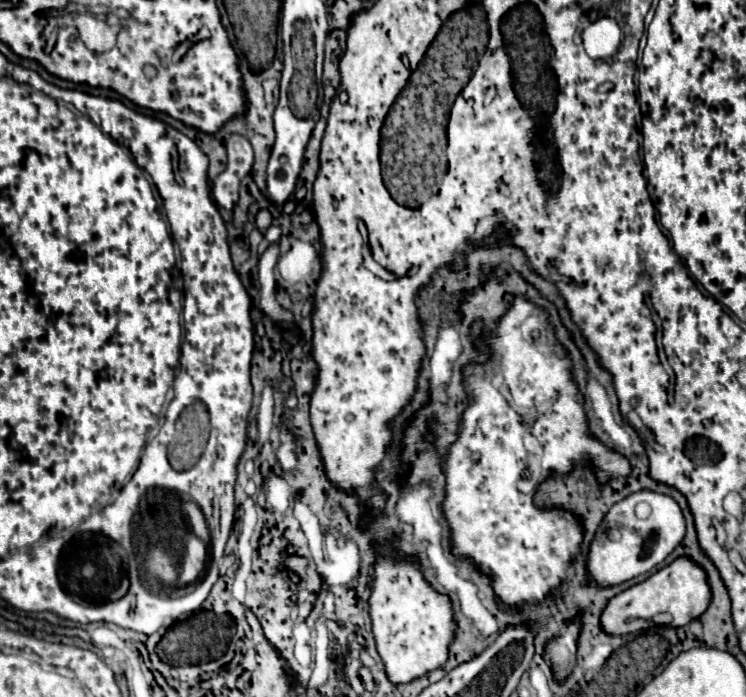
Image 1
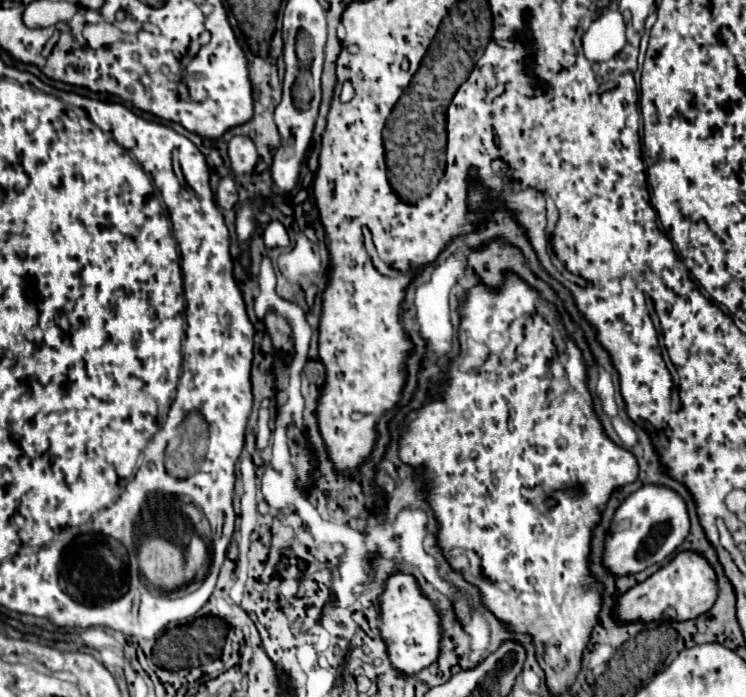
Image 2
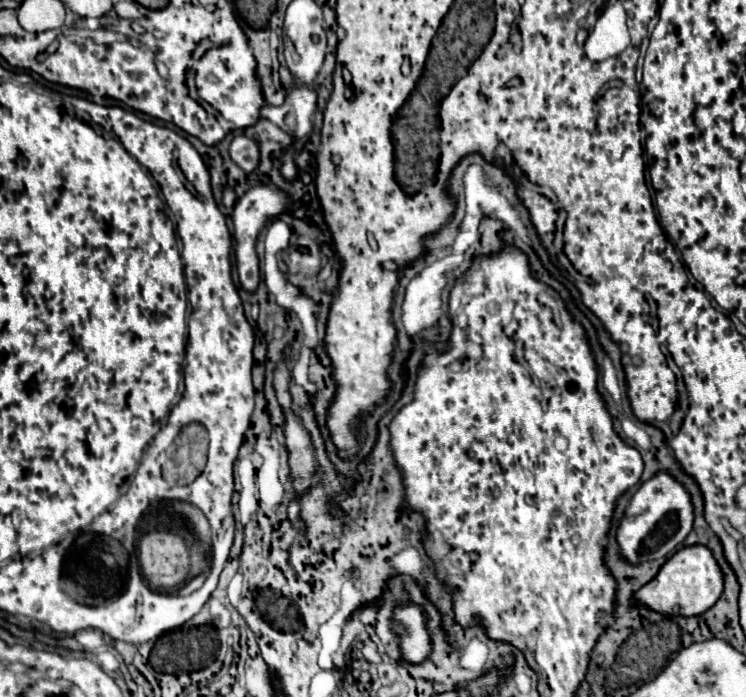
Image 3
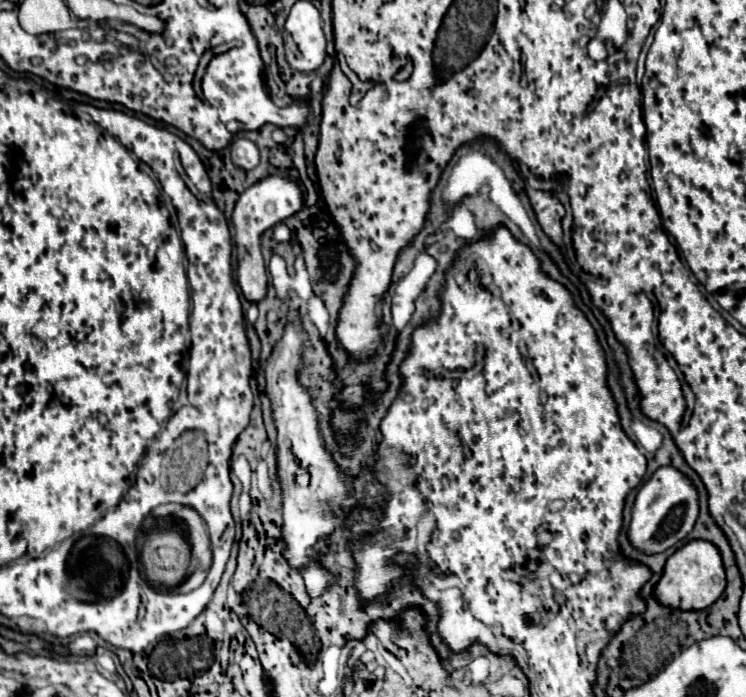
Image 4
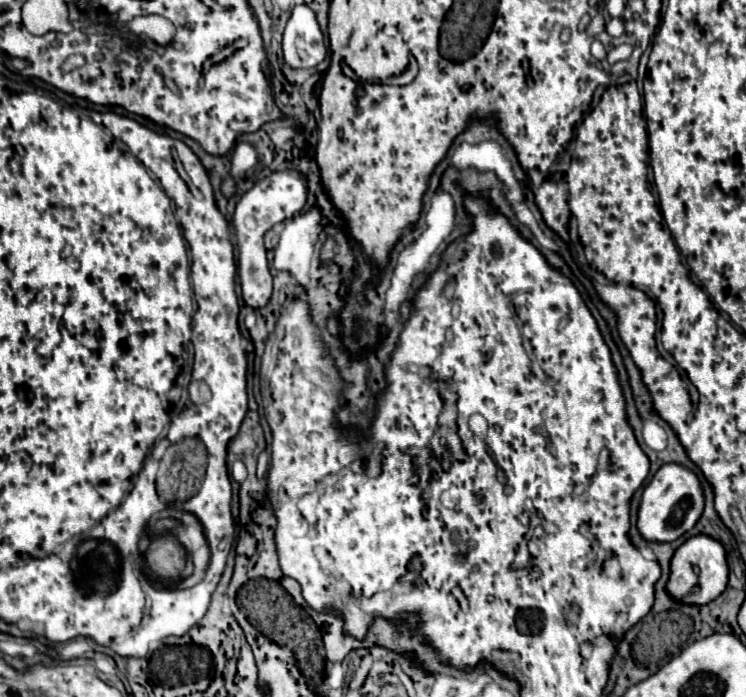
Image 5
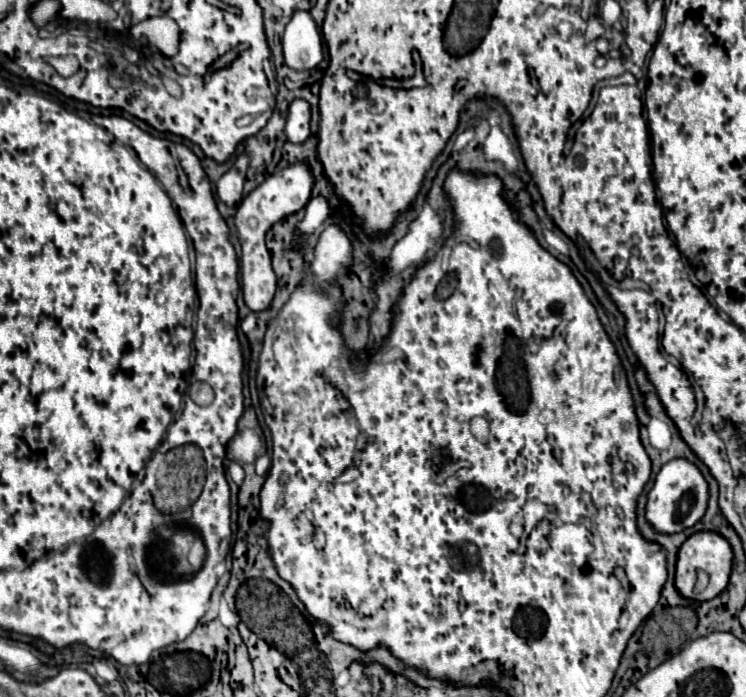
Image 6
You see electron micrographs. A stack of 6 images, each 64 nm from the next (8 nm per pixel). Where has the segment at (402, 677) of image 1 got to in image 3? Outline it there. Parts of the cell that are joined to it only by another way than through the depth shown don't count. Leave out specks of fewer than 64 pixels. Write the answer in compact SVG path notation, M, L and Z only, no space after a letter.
M404 606L396 610L396 620L402 626L402 652L408 662L422 662L430 654L428 632L424 628L424 616L418 606Z

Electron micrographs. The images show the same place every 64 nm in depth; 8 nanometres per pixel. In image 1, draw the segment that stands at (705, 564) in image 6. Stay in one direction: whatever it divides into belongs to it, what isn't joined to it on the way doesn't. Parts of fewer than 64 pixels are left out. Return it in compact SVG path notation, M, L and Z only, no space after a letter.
M680 556L672 564L654 572L644 582L634 584L628 590L616 594L608 602L606 610L602 612L600 622L602 622L604 632L608 632L608 634L628 634L628 632L648 628L652 616L656 616L660 612L670 612L674 616L670 626L676 628L676 626L684 626L684 624L696 620L698 616L702 616L708 610L710 600L712 600L712 590L708 588L708 576L704 576L704 568L698 566L688 556Z

